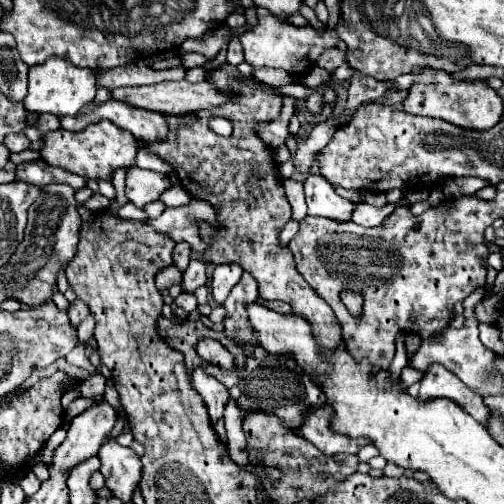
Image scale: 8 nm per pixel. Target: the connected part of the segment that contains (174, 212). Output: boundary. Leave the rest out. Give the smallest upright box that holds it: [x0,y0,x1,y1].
[148,199,220,253]

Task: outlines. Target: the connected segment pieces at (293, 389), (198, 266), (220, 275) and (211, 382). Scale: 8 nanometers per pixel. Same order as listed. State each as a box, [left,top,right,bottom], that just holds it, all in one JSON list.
[[238,341,326,431],[182,259,208,293],[212,263,242,303],[192,369,228,445]]

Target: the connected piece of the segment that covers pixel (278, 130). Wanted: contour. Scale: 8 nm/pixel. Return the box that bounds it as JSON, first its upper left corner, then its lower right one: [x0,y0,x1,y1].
[256,95,295,149]

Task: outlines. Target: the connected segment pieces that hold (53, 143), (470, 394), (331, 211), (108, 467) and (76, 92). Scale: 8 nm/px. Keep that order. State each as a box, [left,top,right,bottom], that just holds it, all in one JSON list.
[[40,121,138,181],[420,363,490,425],[304,173,356,223],[98,439,140,503],[24,57,96,117]]

